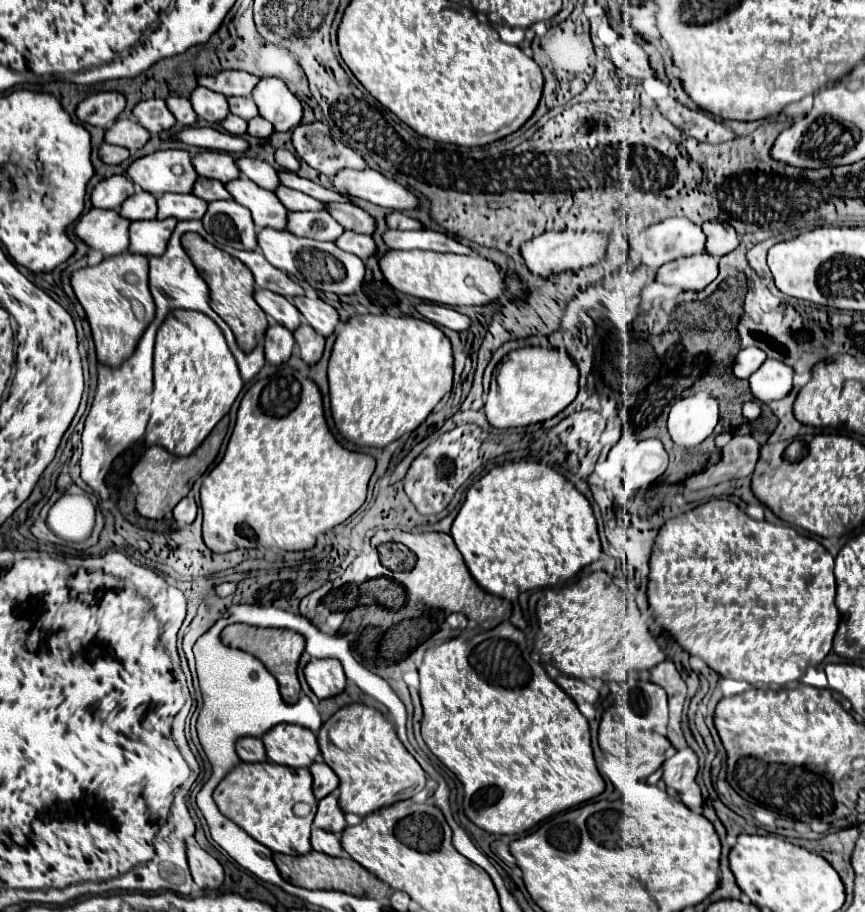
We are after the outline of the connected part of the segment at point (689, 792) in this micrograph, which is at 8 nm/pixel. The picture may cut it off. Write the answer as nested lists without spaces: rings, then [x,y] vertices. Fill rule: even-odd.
[[[691,748],[677,750],[669,760],[663,762],[663,782],[679,794],[681,802],[689,810],[693,810],[695,814],[701,814],[703,798],[695,782],[697,770],[699,770],[697,754]]]

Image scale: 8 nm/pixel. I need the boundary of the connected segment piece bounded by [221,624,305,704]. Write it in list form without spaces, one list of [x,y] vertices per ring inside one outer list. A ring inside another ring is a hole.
[[[231,624],[231,626],[223,628],[221,642],[231,648],[249,652],[251,656],[261,660],[265,664],[265,668],[275,676],[275,680],[279,684],[281,698],[287,704],[295,704],[299,700],[301,684],[297,678],[297,662],[305,650],[305,638],[301,634],[297,634],[293,630],[281,630],[281,628],[255,628],[249,624]]]

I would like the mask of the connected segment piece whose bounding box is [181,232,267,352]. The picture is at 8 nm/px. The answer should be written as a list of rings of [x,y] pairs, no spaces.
[[[187,232],[181,236],[181,244],[187,252],[187,256],[191,258],[191,262],[195,264],[197,272],[201,274],[201,278],[207,282],[209,286],[209,302],[211,308],[227,322],[227,326],[233,330],[237,344],[241,346],[243,352],[251,352],[257,342],[263,338],[265,330],[267,330],[267,316],[265,312],[257,306],[257,302],[253,300],[253,292],[255,292],[255,280],[249,272],[249,268],[233,258],[231,254],[215,248],[213,244],[205,242],[199,234],[195,232]]]

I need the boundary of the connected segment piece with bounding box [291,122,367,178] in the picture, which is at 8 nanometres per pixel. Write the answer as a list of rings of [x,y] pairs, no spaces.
[[[321,122],[295,126],[291,140],[297,156],[329,178],[333,178],[341,168],[367,168],[365,160],[341,140],[331,138],[329,128]]]

